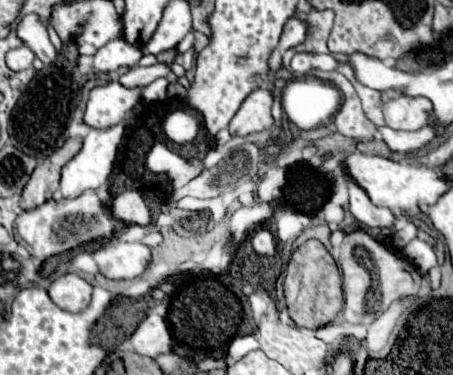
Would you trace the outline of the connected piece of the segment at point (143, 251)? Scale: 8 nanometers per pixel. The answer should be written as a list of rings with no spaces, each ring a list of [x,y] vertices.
[[[109,240],[91,252],[101,274],[109,280],[129,280],[143,274],[151,260],[151,250],[141,242]]]

